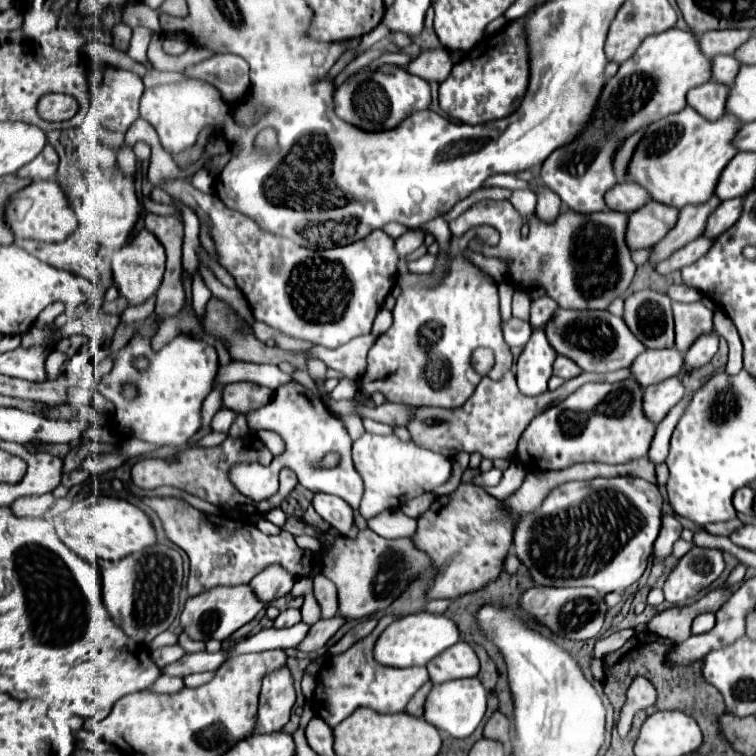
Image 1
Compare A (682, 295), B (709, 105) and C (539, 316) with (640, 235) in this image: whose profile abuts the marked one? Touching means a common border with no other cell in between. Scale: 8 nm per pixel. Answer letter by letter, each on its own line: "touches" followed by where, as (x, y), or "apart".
A: apart
B: apart
C: apart

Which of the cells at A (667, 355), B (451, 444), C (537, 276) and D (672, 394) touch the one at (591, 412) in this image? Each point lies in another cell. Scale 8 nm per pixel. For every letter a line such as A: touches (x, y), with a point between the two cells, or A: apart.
A: touches (638, 382)
B: touches (561, 400)
C: apart
D: touches (644, 411)

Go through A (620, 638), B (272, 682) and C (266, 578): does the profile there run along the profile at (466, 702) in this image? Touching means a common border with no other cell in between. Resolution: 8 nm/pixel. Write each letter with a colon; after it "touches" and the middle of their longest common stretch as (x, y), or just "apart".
A: apart
B: apart
C: apart

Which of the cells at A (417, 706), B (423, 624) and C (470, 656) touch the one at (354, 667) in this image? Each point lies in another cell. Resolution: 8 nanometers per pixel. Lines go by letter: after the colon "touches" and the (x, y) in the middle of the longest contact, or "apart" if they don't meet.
A: touches (414, 693)
B: touches (390, 665)
C: touches (428, 673)

